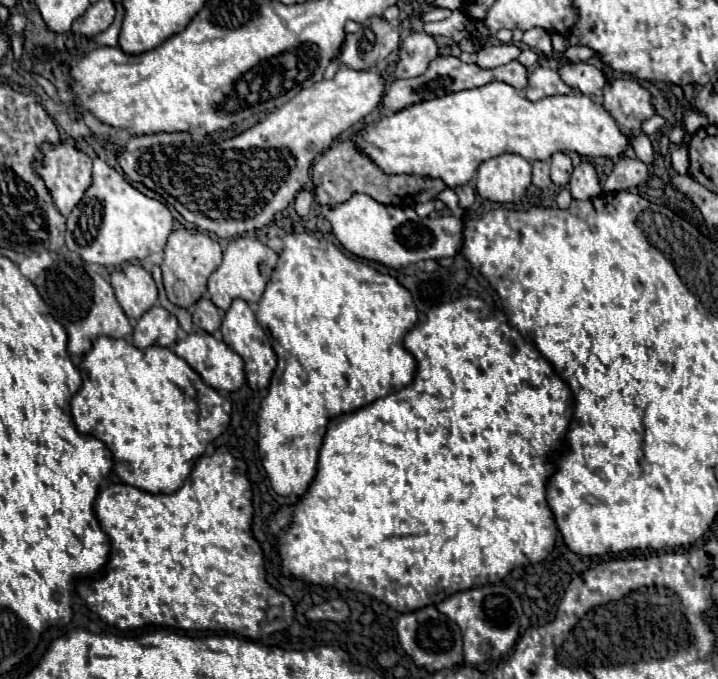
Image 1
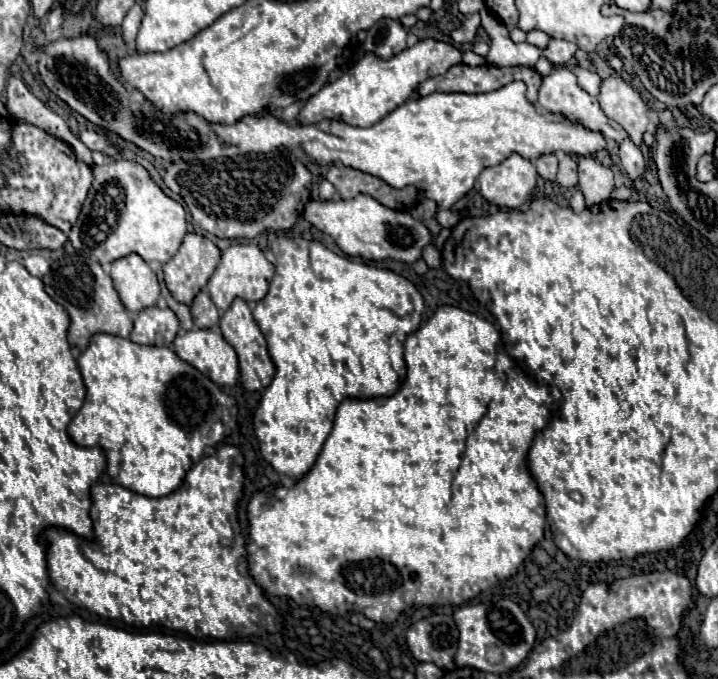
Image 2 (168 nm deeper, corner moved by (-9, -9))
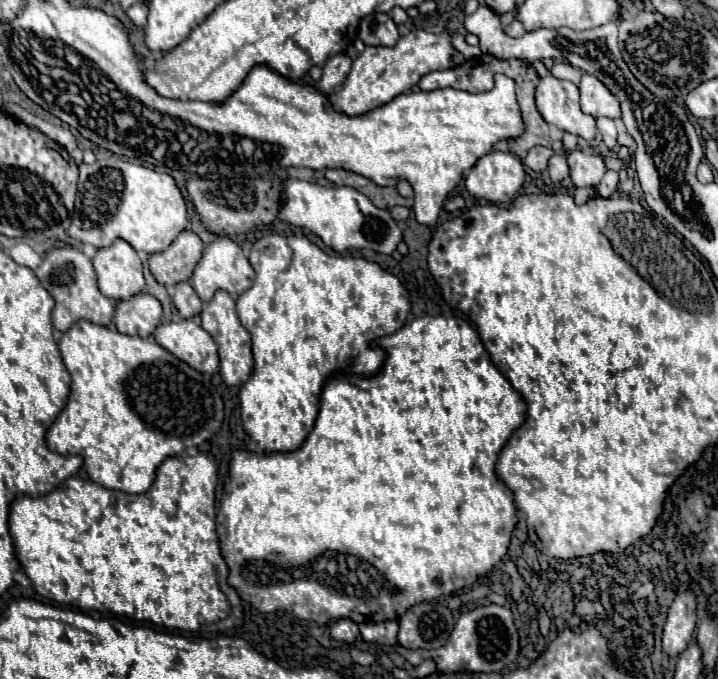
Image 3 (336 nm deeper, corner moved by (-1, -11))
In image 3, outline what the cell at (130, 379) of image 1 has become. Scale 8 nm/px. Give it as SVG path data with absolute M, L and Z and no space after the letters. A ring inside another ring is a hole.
M80 319L62 333L58 347L72 383L64 409L46 431L46 445L50 451L62 455L80 455L88 477L102 487L124 493L148 491L156 467L168 455L180 455L186 447L204 443L222 425L224 405L210 375L204 375L176 359L152 337L130 337L116 329Z

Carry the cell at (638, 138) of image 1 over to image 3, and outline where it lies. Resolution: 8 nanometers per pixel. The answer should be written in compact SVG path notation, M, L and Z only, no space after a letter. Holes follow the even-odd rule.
M552 75L542 77L536 87L536 107L546 123L562 131L584 139L596 137L596 121L592 115L580 111L578 87L574 83L560 81Z

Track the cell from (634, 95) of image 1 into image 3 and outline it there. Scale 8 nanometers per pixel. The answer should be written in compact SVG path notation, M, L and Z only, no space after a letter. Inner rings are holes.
M584 73L578 89L580 89L580 107L584 113L594 117L604 115L610 119L620 119L620 103L616 103L616 97L594 75Z

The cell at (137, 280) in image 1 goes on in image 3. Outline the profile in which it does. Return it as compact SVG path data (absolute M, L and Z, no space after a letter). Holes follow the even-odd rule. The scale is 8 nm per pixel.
M116 239L108 247L100 247L92 259L98 289L110 299L128 299L144 291L142 261L124 239Z

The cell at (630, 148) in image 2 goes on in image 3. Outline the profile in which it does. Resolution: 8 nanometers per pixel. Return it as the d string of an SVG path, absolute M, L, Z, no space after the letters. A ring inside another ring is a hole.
M596 117L596 127L598 127L604 143L608 147L614 147L614 143L616 143L616 123L608 117Z

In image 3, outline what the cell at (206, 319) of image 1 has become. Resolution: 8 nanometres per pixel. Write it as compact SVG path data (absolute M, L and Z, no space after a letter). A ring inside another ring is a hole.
M182 281L182 283L174 285L172 303L178 309L180 317L184 317L184 319L200 315L200 311L202 311L202 301L196 295L196 291L192 291L192 285L188 281Z

